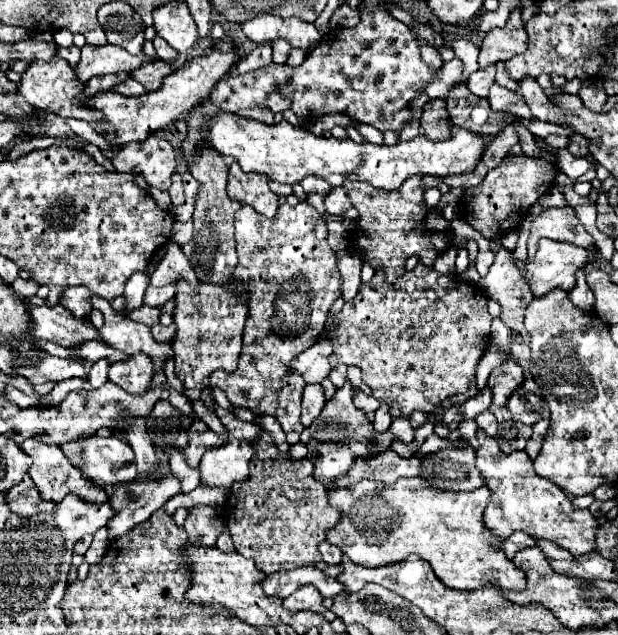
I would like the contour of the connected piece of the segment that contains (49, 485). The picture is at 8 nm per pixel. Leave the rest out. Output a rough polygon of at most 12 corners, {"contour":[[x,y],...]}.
{"contour":[[26,439],[28,475],[46,501],[108,501],[56,445]]}

